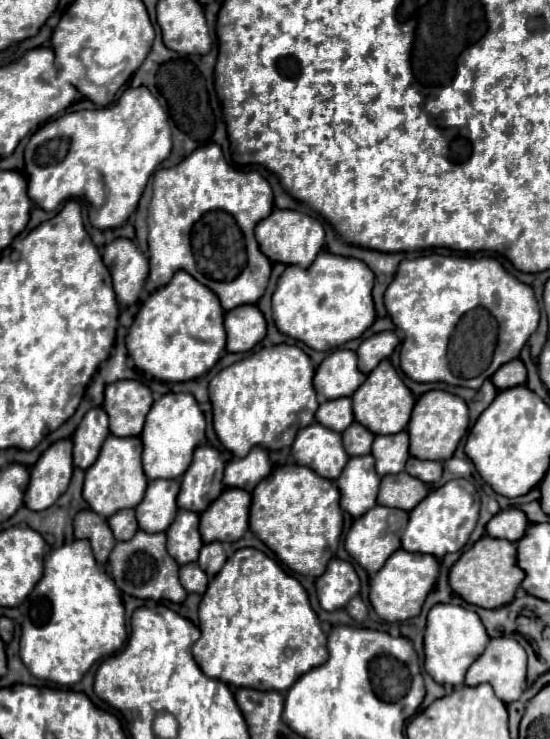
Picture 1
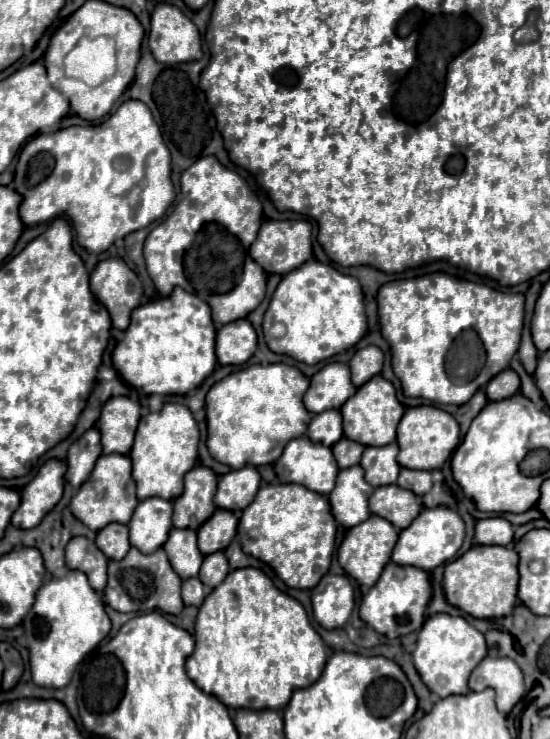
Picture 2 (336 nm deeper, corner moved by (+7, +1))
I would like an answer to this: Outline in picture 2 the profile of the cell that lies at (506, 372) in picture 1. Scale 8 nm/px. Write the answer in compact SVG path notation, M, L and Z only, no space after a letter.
M506 368L500 372L500 376L494 376L486 386L488 400L504 400L508 396L514 396L520 390L520 378L512 368Z

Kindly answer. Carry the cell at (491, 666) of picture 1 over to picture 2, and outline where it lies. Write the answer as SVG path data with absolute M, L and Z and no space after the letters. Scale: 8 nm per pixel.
M488 654L470 674L470 690L480 692L484 688L496 690L496 706L502 714L508 714L524 696L522 670L510 658Z

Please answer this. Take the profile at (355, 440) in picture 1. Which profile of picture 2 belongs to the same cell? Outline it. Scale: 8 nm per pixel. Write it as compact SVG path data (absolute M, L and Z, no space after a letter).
M342 438L340 442L336 442L332 446L332 452L334 452L334 458L336 458L340 468L350 468L350 466L356 466L360 462L364 446L358 442L352 442L348 438Z

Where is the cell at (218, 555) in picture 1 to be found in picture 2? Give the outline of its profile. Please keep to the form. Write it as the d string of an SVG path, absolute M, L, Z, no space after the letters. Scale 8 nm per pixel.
M214 552L212 556L204 558L204 564L200 568L200 580L206 590L214 590L228 574L228 560L222 552Z

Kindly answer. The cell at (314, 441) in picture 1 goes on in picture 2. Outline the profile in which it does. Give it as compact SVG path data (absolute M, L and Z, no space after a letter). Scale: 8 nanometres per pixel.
M302 436L286 444L284 454L274 464L274 472L282 484L296 482L326 496L334 488L338 468L330 448Z

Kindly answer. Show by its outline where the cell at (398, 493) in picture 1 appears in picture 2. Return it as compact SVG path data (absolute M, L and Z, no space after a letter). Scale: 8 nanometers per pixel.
M396 484L380 486L370 496L370 512L386 518L398 530L408 528L412 520L420 514L422 504L414 492L408 492Z

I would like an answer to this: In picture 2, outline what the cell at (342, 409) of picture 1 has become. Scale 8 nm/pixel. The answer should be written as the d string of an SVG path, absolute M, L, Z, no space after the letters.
M328 410L322 414L316 414L308 426L308 438L312 442L320 442L324 446L336 444L336 440L342 438L342 416L338 410Z

